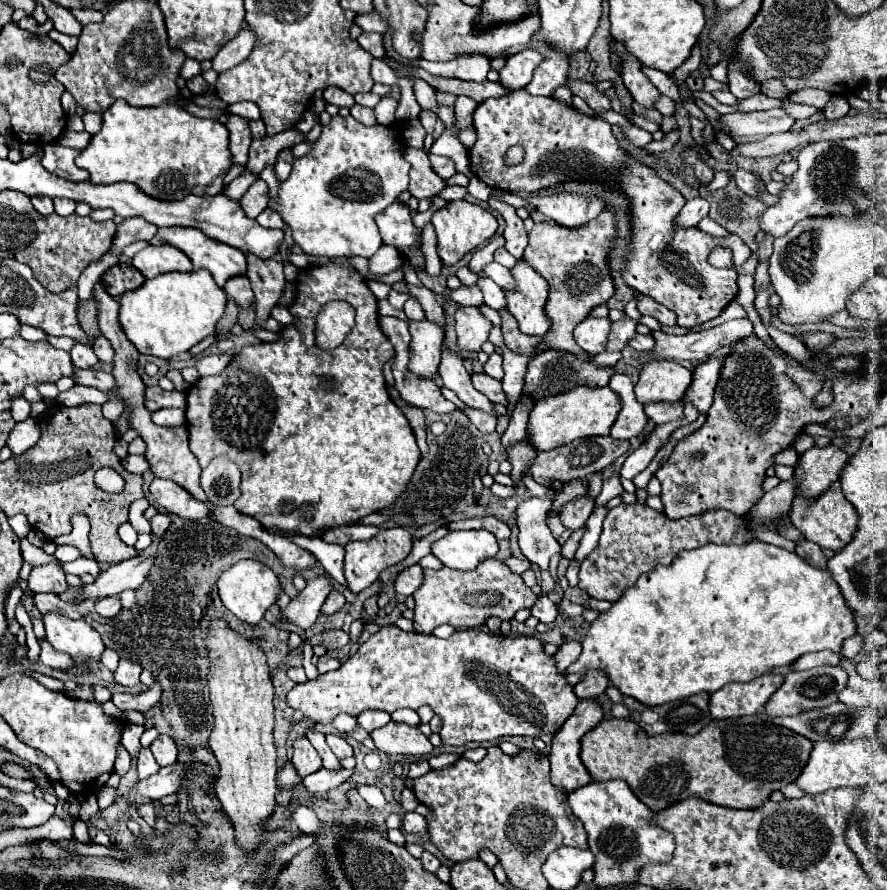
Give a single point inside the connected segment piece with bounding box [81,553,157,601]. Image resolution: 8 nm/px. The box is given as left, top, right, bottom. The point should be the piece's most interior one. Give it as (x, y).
(129, 574)

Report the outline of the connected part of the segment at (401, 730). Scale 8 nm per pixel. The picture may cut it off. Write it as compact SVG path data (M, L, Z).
M389 721L387 725L373 729L369 735L375 747L387 755L423 757L433 751L433 745L429 743L429 738L421 733L421 729L407 723Z

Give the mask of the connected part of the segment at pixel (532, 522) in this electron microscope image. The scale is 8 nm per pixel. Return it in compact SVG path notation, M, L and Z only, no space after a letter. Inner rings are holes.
M531 497L517 507L519 547L523 555L541 567L541 595L549 595L555 589L555 579L549 573L551 555L561 551L561 545L553 539L545 525L545 513L551 507L551 497Z

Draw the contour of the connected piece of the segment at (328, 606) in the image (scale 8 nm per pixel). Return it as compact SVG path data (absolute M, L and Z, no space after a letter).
M333 591L333 593L331 593L331 597L327 597L327 601L323 603L321 613L325 613L325 615L333 615L333 613L341 611L341 607L343 607L343 605L345 605L345 597L343 597L343 593Z

